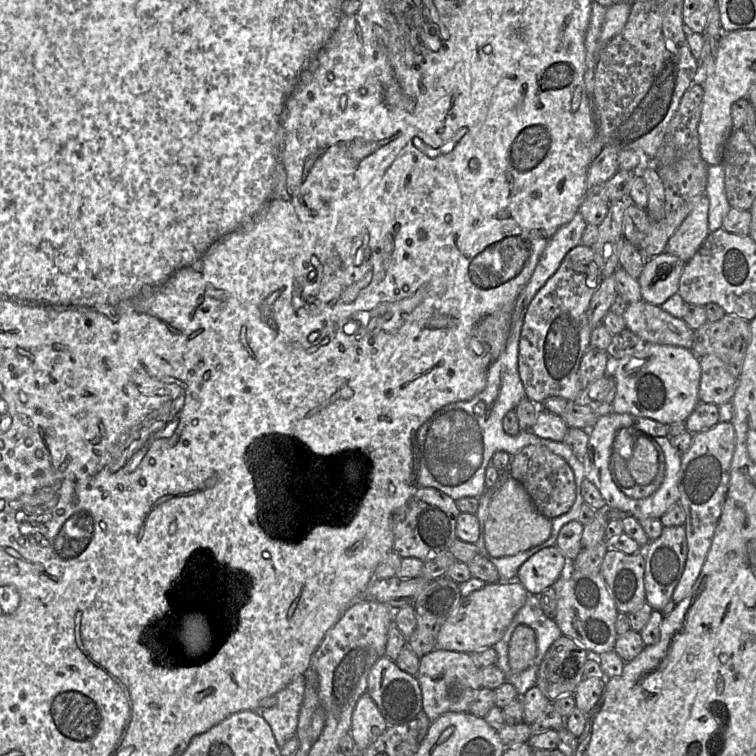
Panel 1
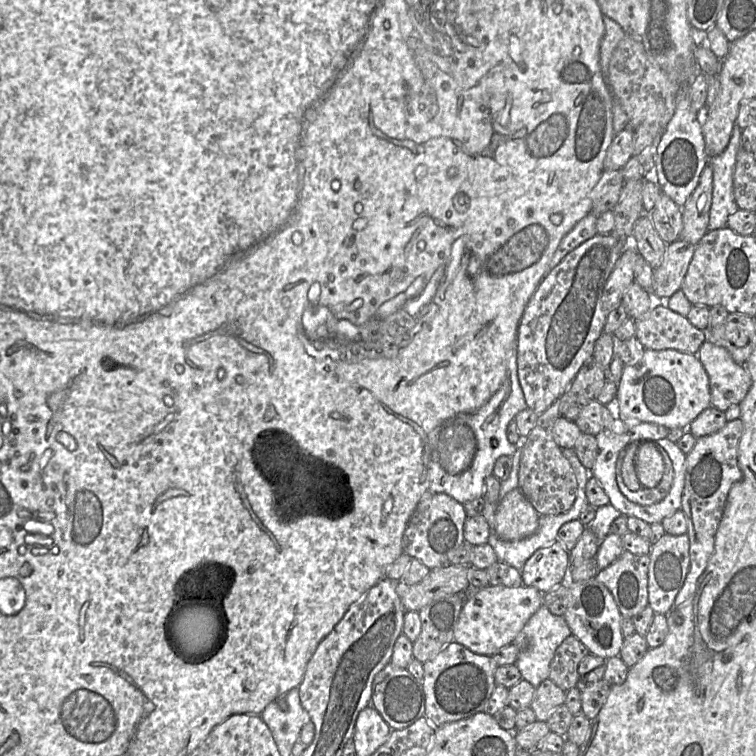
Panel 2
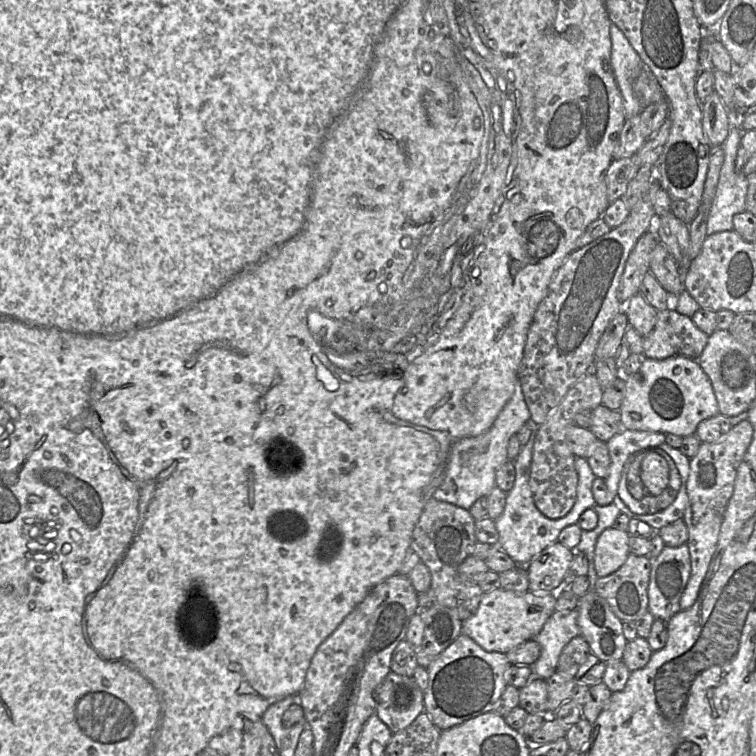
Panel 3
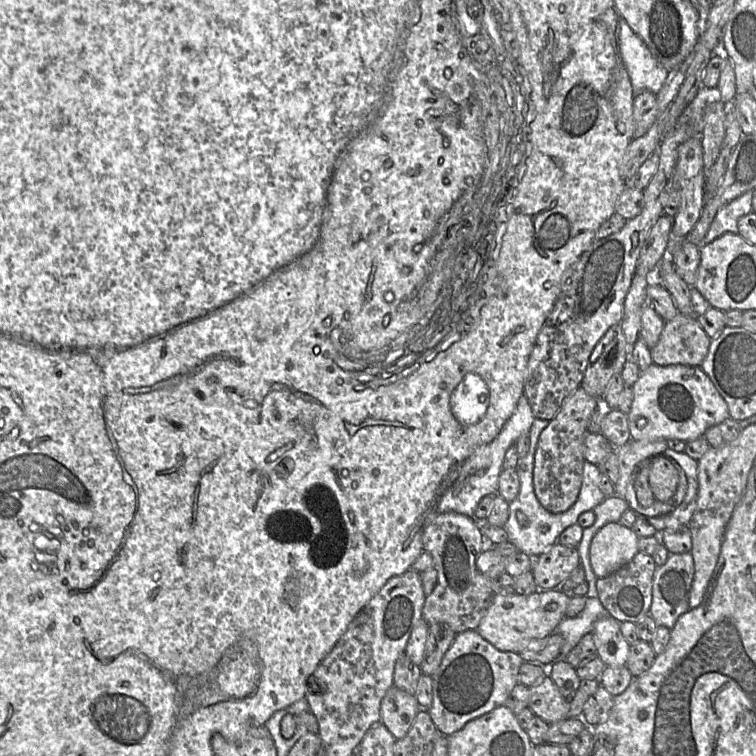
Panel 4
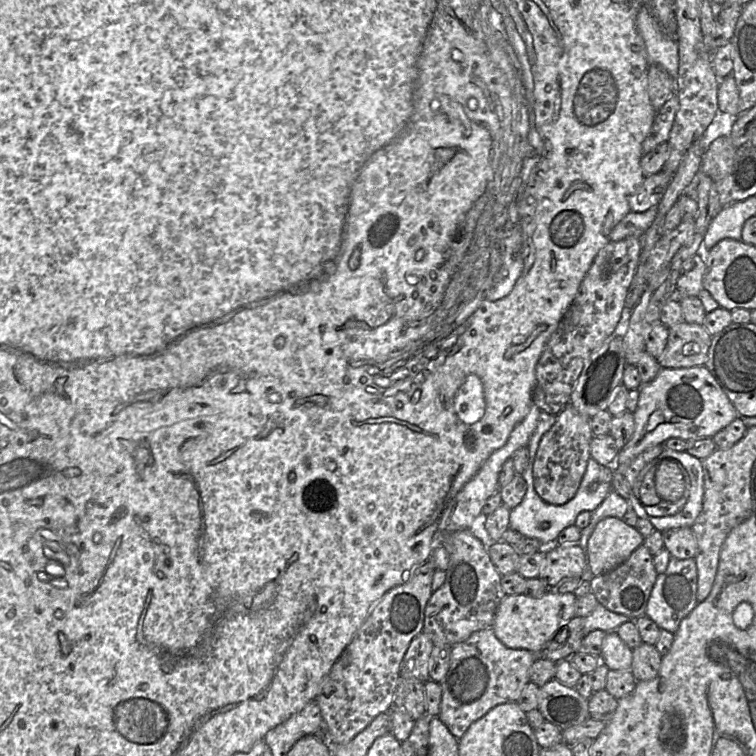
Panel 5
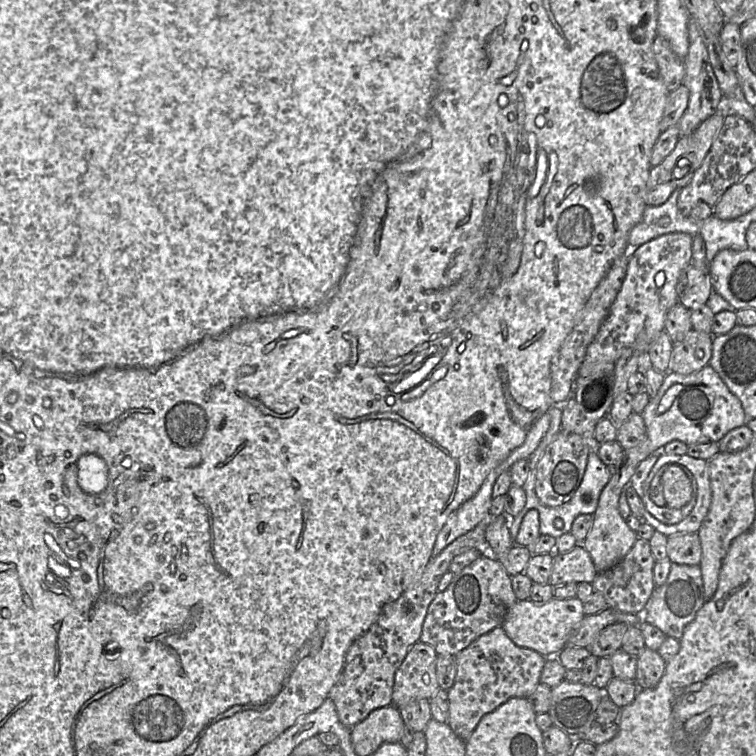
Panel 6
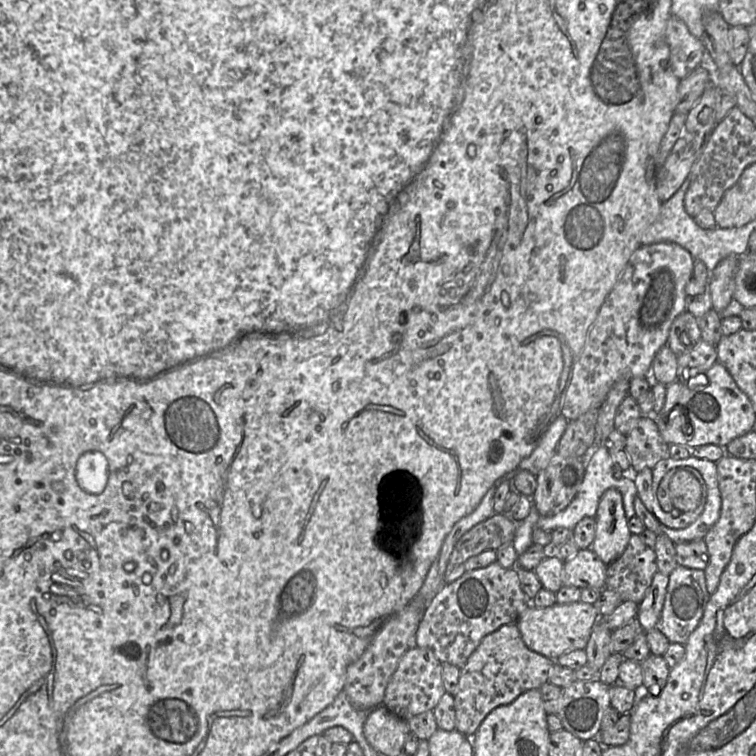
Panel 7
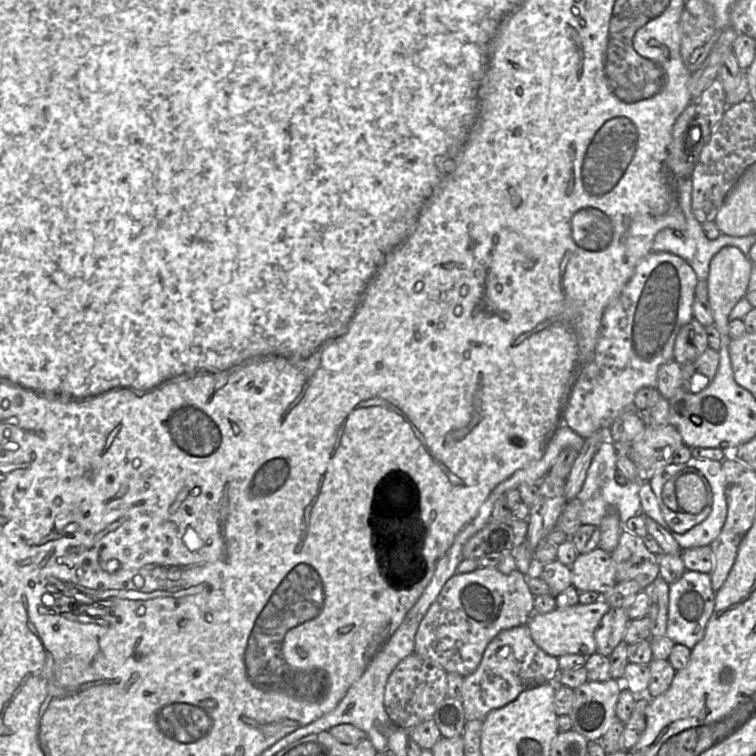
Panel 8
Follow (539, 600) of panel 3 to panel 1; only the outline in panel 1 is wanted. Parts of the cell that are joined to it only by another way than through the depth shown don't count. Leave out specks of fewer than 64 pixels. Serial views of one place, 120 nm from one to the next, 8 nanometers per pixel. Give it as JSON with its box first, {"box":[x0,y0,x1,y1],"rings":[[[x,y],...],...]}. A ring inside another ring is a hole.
{"box":[436,576,527,653],"rings":[[[515,576],[509,583],[489,583],[467,597],[462,597],[459,605],[442,625],[437,636],[436,649],[472,653],[493,647],[524,606],[527,596],[527,590]]]}

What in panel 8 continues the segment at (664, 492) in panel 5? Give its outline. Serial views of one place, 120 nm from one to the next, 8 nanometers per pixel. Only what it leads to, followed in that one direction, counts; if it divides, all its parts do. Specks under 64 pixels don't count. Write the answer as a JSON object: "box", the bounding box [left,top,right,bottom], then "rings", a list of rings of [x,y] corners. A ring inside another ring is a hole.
{"box":[676,473,707,514],"rings":[[[687,473],[676,481],[678,504],[686,513],[698,514],[707,504],[707,489],[704,481],[695,473]]]}

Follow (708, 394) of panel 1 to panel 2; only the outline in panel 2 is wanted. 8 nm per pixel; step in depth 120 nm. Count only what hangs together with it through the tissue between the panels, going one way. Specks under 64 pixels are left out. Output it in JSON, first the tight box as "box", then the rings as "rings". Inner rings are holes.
{"box":[697,341,752,412],"rings":[[[707,341],[702,344],[697,356],[709,377],[711,406],[725,412],[732,405],[739,405],[752,384],[746,365],[735,362],[725,348]]]}

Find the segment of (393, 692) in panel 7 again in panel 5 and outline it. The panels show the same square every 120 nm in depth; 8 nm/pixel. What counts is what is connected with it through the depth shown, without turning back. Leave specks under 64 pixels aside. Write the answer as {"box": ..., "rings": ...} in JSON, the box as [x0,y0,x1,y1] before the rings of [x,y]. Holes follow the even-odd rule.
{"box":[400,632,434,682],"rings":[[[424,632],[411,641],[401,663],[400,677],[415,678],[422,682],[430,679],[429,660],[434,644]]]}

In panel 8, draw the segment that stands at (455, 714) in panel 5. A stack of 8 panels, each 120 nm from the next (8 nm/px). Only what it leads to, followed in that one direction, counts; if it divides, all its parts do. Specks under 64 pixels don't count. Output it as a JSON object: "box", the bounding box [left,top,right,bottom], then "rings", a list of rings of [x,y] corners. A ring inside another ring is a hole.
{"box":[461,625,559,721],"rings":[[[527,625],[502,630],[487,645],[477,669],[464,678],[461,702],[466,721],[484,720],[490,711],[512,702],[524,690],[556,682],[559,671],[558,658],[536,645]]]}

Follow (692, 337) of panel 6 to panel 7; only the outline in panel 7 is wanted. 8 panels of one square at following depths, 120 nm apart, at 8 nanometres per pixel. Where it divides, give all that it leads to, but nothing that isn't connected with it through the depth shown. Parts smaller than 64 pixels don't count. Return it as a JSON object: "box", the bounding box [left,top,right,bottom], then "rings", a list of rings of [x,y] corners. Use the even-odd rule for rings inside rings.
{"box":[677,340,718,389],"rings":[[[700,340],[689,352],[677,356],[677,381],[694,389],[705,386],[707,371],[718,361],[716,346]]]}

